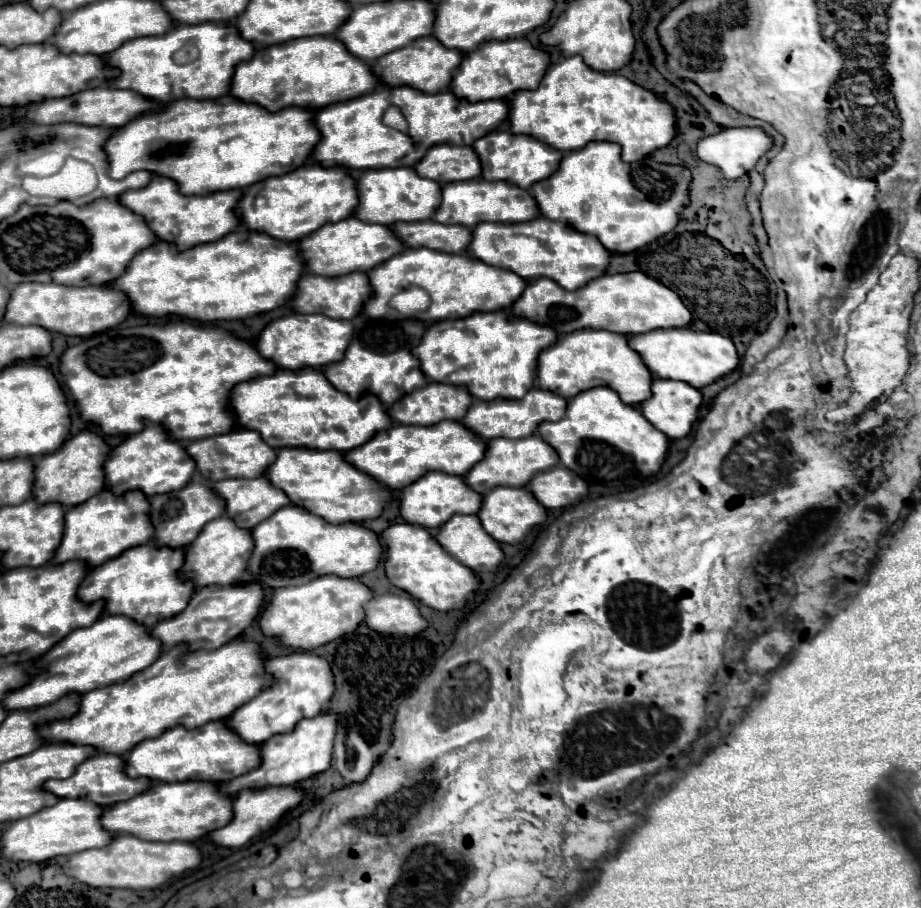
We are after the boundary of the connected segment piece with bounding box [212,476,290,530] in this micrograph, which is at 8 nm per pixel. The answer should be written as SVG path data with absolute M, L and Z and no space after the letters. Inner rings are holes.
M266 476L254 480L228 478L214 482L212 488L226 498L226 516L248 530L272 516L272 512L290 504L288 496L280 488L272 486Z

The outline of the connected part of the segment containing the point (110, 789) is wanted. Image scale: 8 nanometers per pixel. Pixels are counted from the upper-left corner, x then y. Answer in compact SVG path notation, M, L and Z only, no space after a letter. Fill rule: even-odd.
M96 754L88 760L84 760L74 776L66 778L66 780L50 780L44 784L46 790L54 792L56 796L60 798L84 798L84 800L94 800L96 804L108 808L112 804L118 804L118 802L124 802L124 800L130 800L132 796L148 790L152 784L150 778L130 778L126 772L124 772L124 758L118 756L118 754Z

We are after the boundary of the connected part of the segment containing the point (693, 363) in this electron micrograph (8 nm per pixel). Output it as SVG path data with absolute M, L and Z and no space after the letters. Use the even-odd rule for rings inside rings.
M666 328L652 330L640 336L630 336L630 346L642 356L644 364L658 378L682 380L692 384L694 388L714 384L718 378L734 372L740 362L732 338L716 332L696 332L690 328Z

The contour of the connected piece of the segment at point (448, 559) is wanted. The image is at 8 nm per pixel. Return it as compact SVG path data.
M394 524L382 534L386 542L386 576L390 582L406 590L412 598L434 610L454 610L464 608L468 600L476 594L480 580L464 564L460 564L452 554L448 554L438 540L422 526L416 524Z

